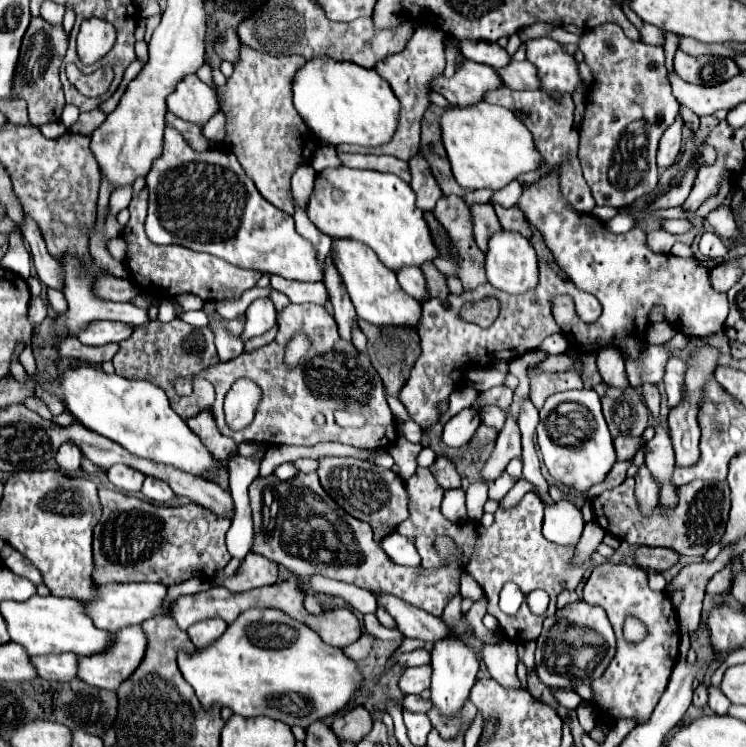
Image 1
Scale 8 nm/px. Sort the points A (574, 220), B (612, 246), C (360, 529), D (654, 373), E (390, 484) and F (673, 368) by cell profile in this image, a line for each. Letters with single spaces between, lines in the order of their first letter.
A B
C
D
E
F

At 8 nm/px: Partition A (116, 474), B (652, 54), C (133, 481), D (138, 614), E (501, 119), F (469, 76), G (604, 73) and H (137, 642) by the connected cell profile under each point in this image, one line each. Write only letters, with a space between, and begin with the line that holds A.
A C
B G
D
E
F
H

